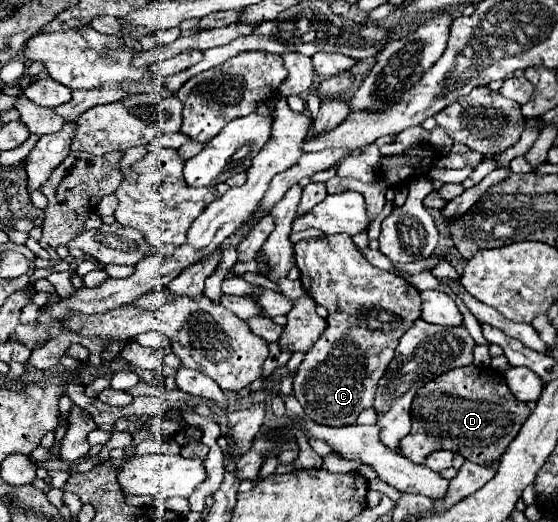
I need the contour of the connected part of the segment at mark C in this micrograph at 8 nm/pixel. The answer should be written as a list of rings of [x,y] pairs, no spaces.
[[[333,234],[333,236],[325,236],[325,238],[319,238],[319,240],[299,240],[295,246],[295,260],[297,260],[297,268],[301,272],[301,282],[303,282],[303,288],[307,290],[307,294],[321,306],[325,306],[329,310],[329,316],[327,316],[327,330],[323,332],[323,336],[317,340],[317,344],[311,348],[311,352],[305,354],[305,360],[301,362],[299,370],[295,372],[295,378],[293,378],[293,394],[295,398],[301,402],[303,406],[303,412],[305,416],[309,418],[331,418],[335,424],[333,426],[347,426],[347,424],[355,424],[355,418],[367,410],[367,408],[373,408],[373,400],[375,400],[375,388],[377,388],[377,382],[379,378],[383,376],[387,364],[391,362],[393,354],[395,354],[395,348],[401,340],[401,336],[413,326],[413,322],[421,316],[421,298],[419,298],[419,290],[415,286],[411,286],[405,278],[393,274],[393,272],[385,272],[381,268],[375,268],[361,252],[359,248],[353,244],[351,236],[347,234]]]

